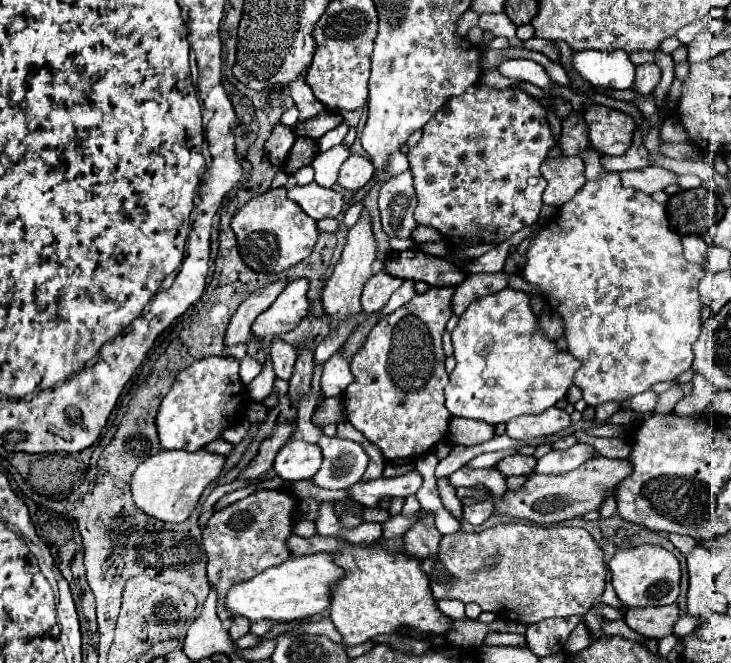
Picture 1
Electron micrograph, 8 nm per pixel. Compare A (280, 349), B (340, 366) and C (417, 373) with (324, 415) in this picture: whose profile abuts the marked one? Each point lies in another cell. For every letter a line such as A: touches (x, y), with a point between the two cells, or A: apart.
A: apart
B: touches (333, 396)
C: touches (344, 407)

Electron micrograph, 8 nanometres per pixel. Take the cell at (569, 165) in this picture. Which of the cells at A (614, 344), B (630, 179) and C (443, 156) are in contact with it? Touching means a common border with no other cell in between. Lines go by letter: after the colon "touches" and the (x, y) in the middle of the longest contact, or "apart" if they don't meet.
A: touches (572, 196)
B: apart
C: touches (543, 178)

